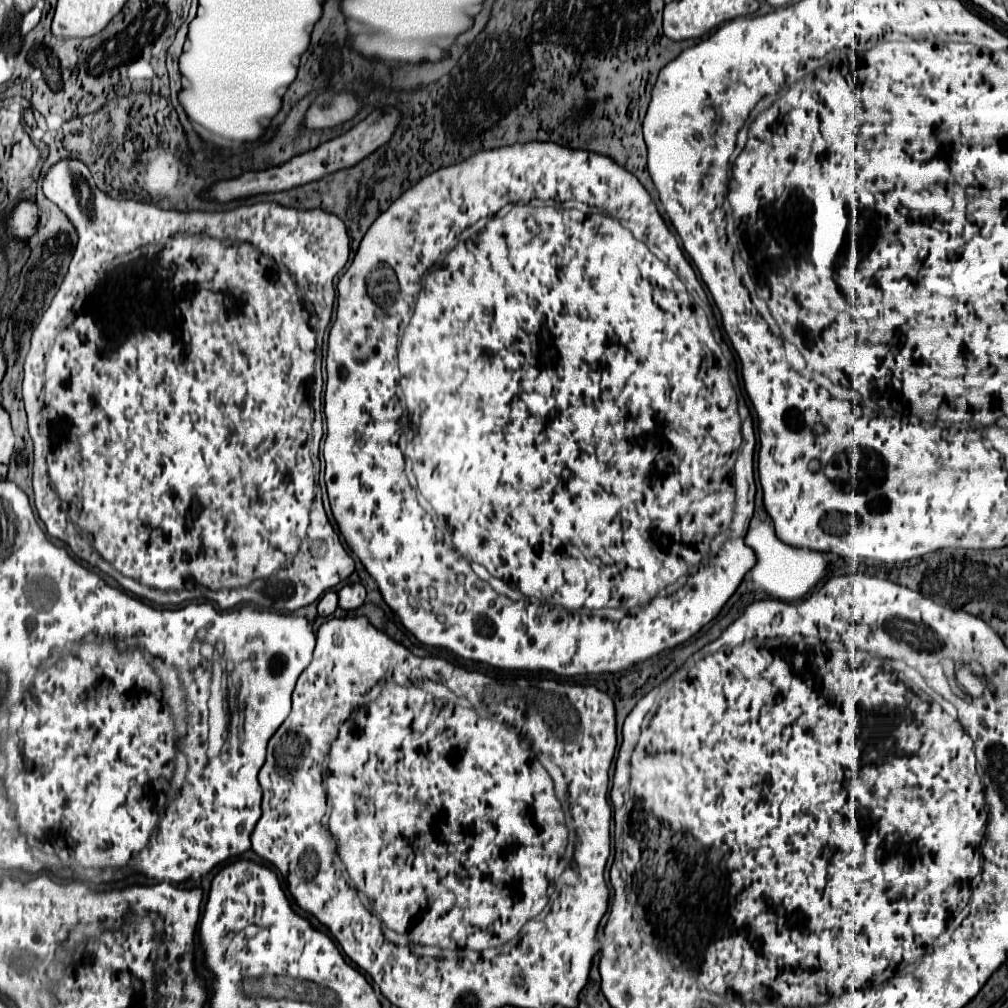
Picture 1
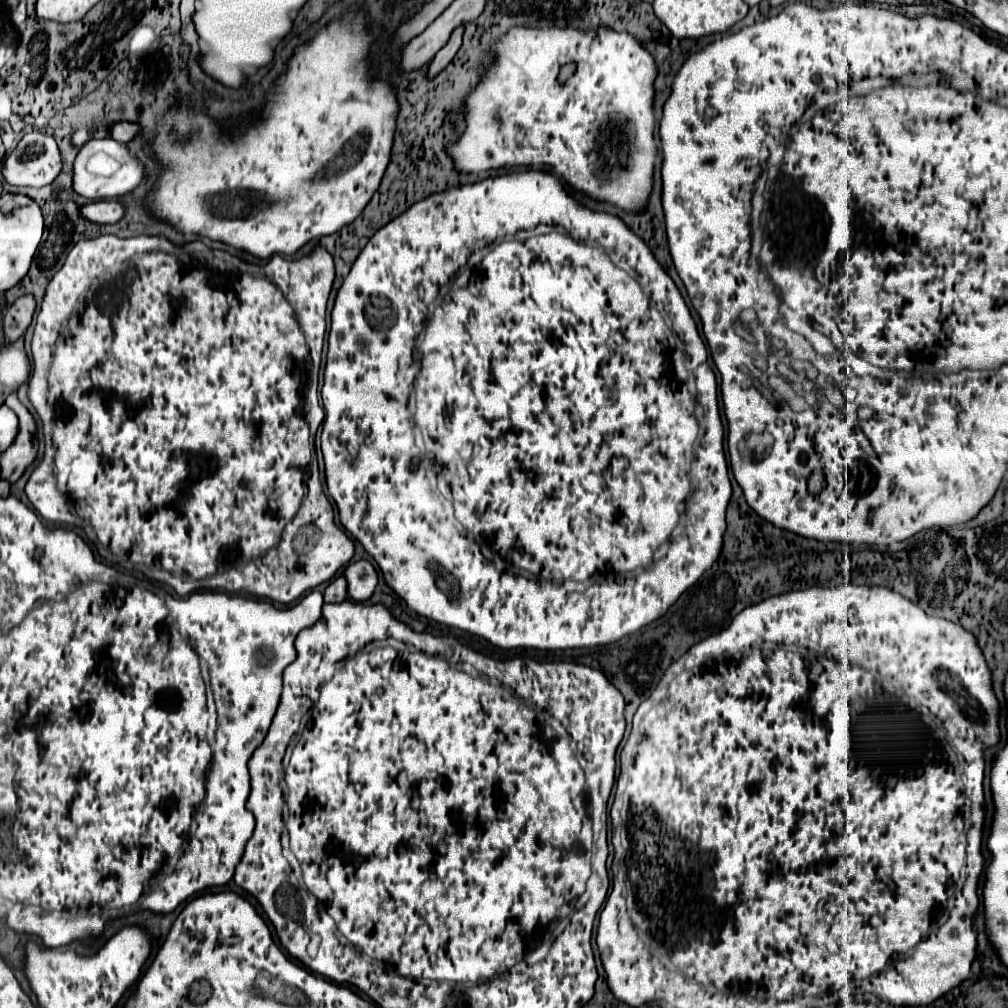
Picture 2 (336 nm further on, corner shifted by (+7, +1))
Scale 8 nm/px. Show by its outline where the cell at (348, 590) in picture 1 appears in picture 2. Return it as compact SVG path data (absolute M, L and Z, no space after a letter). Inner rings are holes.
M354 562L344 570L346 582L348 582L348 598L352 598L354 602L364 602L372 596L376 584L378 584L378 574L376 568L366 562Z

